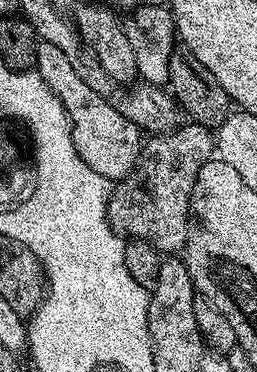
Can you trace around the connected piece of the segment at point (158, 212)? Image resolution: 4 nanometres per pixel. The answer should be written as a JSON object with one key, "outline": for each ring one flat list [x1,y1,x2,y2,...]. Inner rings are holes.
{"outline":[[193,122,183,123,169,134,151,135,145,141,137,168,113,185,106,207,112,230,123,238,146,240,160,254,181,253,190,233,190,199,196,178,215,152,211,129]]}

